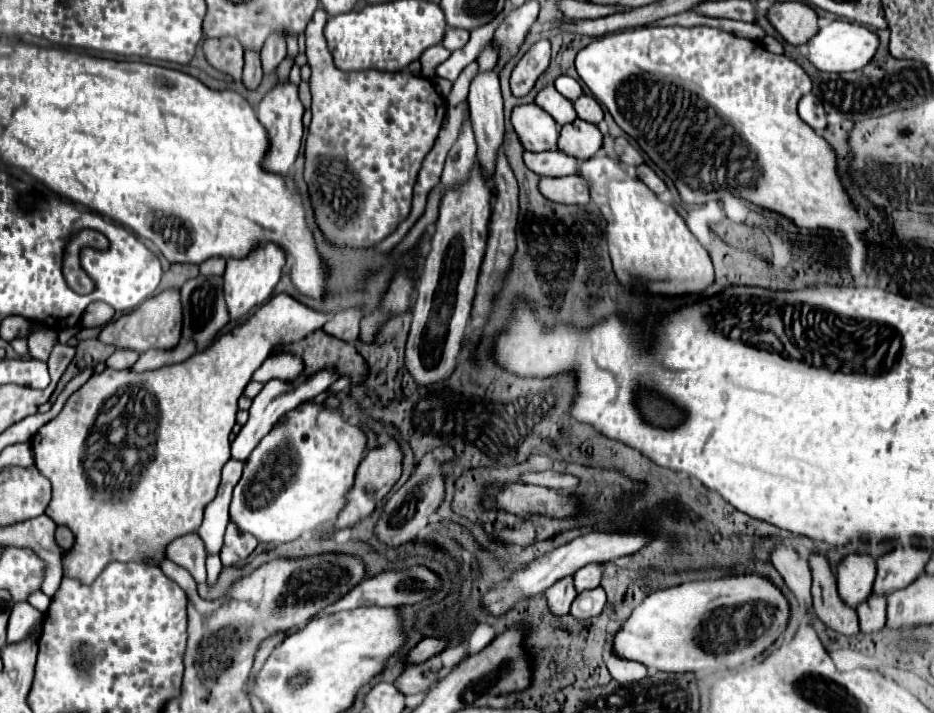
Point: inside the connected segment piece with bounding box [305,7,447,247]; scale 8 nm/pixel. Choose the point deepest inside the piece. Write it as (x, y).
(371, 129)

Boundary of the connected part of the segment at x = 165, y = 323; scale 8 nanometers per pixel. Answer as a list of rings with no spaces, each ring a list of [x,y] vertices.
[[[167,291],[153,299],[141,303],[135,311],[121,315],[119,319],[107,323],[101,333],[99,341],[115,345],[117,349],[133,349],[137,353],[145,353],[149,349],[175,349],[181,339],[181,301],[179,291]]]

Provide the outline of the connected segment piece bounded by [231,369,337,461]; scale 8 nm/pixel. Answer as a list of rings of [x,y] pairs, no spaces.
[[[325,369],[325,371],[319,371],[319,373],[315,373],[313,377],[301,381],[301,383],[283,383],[283,381],[279,381],[279,379],[273,379],[273,381],[269,381],[269,383],[265,383],[265,387],[261,389],[261,393],[253,399],[253,405],[251,405],[251,409],[249,409],[249,421],[241,427],[237,439],[231,443],[231,459],[245,461],[245,459],[251,455],[251,451],[259,445],[259,441],[273,429],[275,421],[277,421],[285,411],[295,409],[299,403],[309,401],[309,399],[313,399],[315,395],[323,393],[333,381],[337,381],[337,379],[335,379],[335,371]]]

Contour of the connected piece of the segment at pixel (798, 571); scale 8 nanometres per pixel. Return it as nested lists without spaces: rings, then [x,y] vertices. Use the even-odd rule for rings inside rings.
[[[785,545],[775,547],[771,561],[775,569],[781,573],[785,585],[801,603],[803,611],[809,613],[813,599],[811,599],[811,571],[807,561],[803,561],[793,549],[787,549]]]

